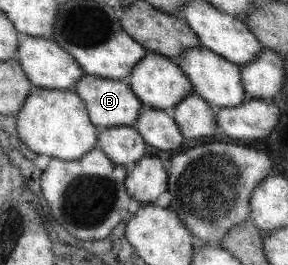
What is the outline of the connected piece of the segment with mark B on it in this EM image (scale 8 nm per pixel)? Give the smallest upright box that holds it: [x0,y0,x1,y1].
[73,74,143,128]

